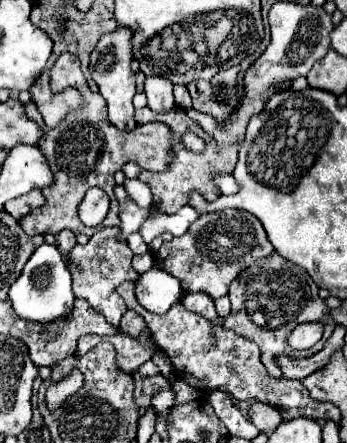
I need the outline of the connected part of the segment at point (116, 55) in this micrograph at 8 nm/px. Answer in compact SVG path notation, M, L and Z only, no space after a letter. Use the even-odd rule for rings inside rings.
M119 28L113 34L103 36L103 40L99 40L99 44L95 46L93 54L91 54L91 76L99 86L101 96L107 102L109 108L109 120L113 126L117 126L119 130L133 130L137 126L137 122L133 120L133 96L135 96L135 74L131 70L131 32L127 32L127 28Z

